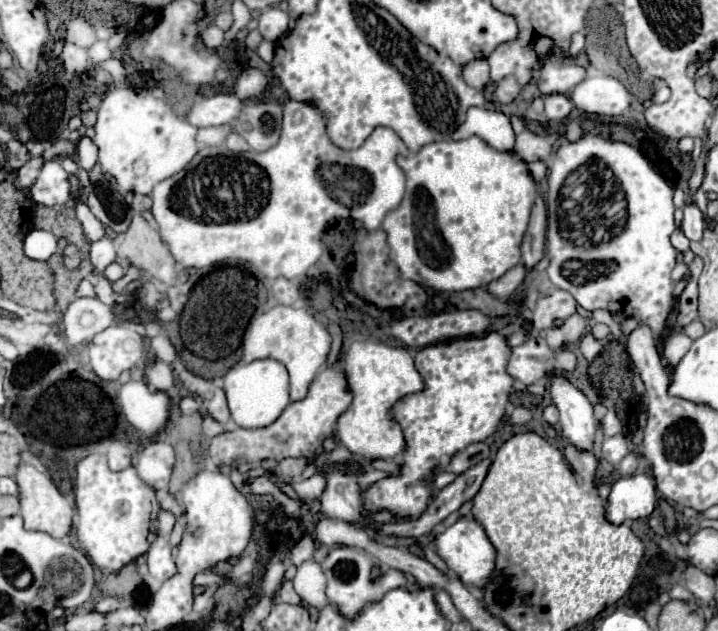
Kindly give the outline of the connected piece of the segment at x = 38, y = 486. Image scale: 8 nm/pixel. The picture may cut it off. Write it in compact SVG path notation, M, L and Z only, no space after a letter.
M20 463L14 479L16 479L18 489L20 489L18 499L20 499L20 513L24 517L24 527L28 531L44 531L44 533L48 533L52 537L58 537L58 539L64 537L72 527L72 507L62 497L58 487L52 483L50 475L36 469L34 465Z

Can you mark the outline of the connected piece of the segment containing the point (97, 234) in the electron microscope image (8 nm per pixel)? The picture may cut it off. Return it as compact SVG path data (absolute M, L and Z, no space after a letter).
M92 215L92 219L90 219L90 217L86 219L84 229L86 229L86 233L88 233L88 239L90 239L90 241L98 241L98 239L102 239L102 237L104 237L104 227L102 227L102 223L100 223L94 215Z

